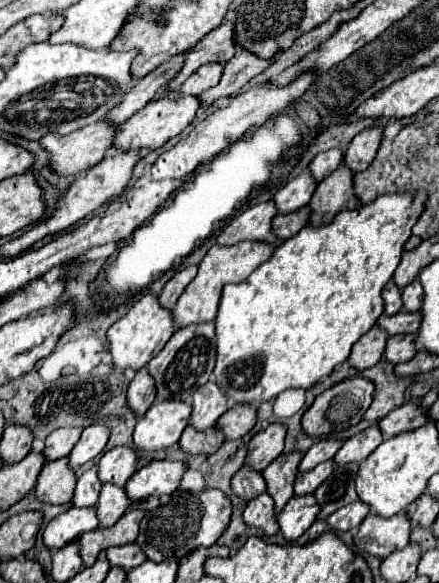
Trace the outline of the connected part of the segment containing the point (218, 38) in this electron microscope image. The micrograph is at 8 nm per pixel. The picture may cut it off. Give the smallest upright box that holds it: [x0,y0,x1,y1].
[166,22,234,90]

